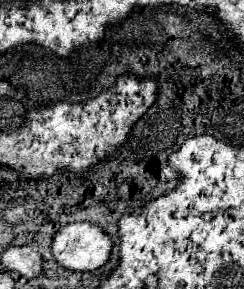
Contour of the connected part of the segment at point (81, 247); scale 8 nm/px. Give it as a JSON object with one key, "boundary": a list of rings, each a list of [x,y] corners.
{"boundary":[[[90,222],[66,224],[52,238],[52,254],[68,270],[98,270],[108,262],[110,250],[108,234]]]}

